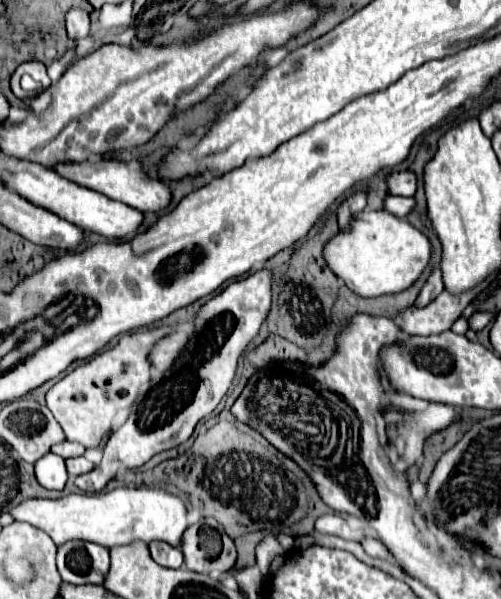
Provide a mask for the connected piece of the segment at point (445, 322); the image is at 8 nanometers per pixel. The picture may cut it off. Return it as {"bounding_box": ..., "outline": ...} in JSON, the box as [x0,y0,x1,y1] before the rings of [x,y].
{"bounding_box":[399,292,475,336],"outline":[[[443,292],[429,306],[411,306],[409,310],[405,310],[405,314],[399,314],[403,322],[401,328],[411,336],[431,336],[447,332],[473,298],[475,294],[469,294],[469,298],[453,298],[453,294]]]}

